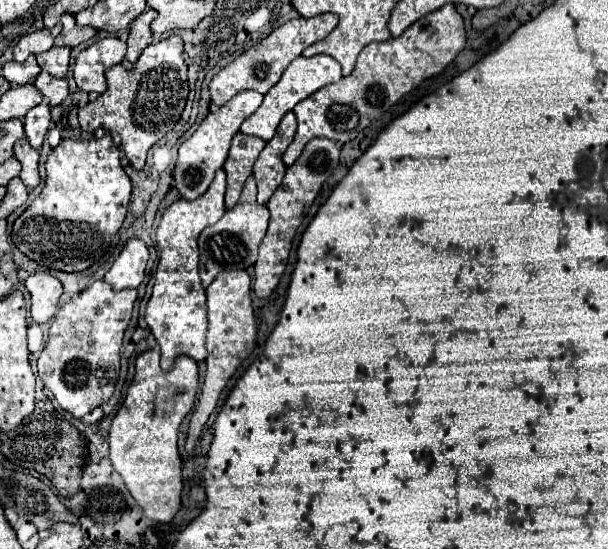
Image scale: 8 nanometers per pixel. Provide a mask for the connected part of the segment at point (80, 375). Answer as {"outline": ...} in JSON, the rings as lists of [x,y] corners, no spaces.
{"outline":[[[97,281],[65,303],[53,317],[49,339],[37,361],[39,377],[55,395],[57,403],[73,417],[81,419],[113,395],[119,375],[121,341],[129,325],[135,299],[135,289],[117,293],[105,281]]]}

